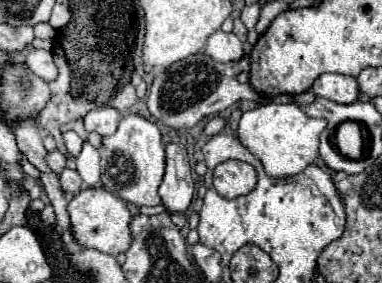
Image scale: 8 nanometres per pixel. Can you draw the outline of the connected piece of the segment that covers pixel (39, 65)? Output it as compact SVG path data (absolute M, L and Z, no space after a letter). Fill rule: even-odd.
M32 48L32 50L28 52L26 64L28 64L28 68L30 68L36 76L40 76L40 78L46 80L46 82L56 80L56 76L58 76L58 68L56 68L56 64L54 64L52 52Z

